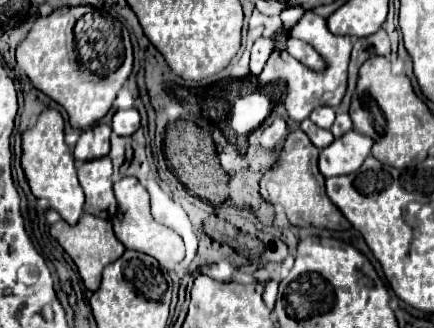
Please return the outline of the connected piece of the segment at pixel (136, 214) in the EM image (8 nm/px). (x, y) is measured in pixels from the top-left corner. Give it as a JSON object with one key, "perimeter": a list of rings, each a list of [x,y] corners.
{"perimeter":[[[123,177],[113,185],[115,197],[117,197],[117,213],[119,217],[113,217],[113,231],[115,237],[125,245],[125,249],[133,251],[143,251],[151,257],[155,257],[159,263],[179,263],[185,257],[185,247],[183,241],[179,241],[179,235],[165,225],[159,225],[149,211],[149,193],[147,189],[135,179],[135,177]]]}

